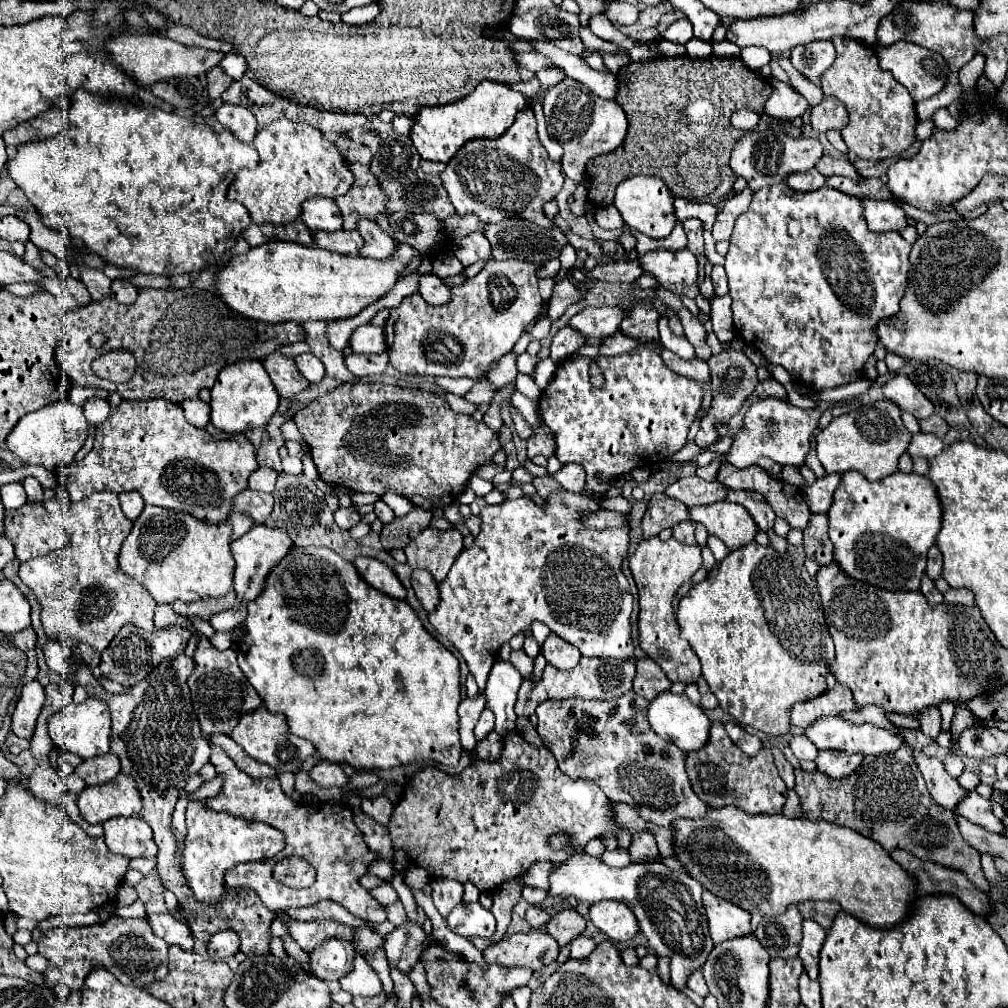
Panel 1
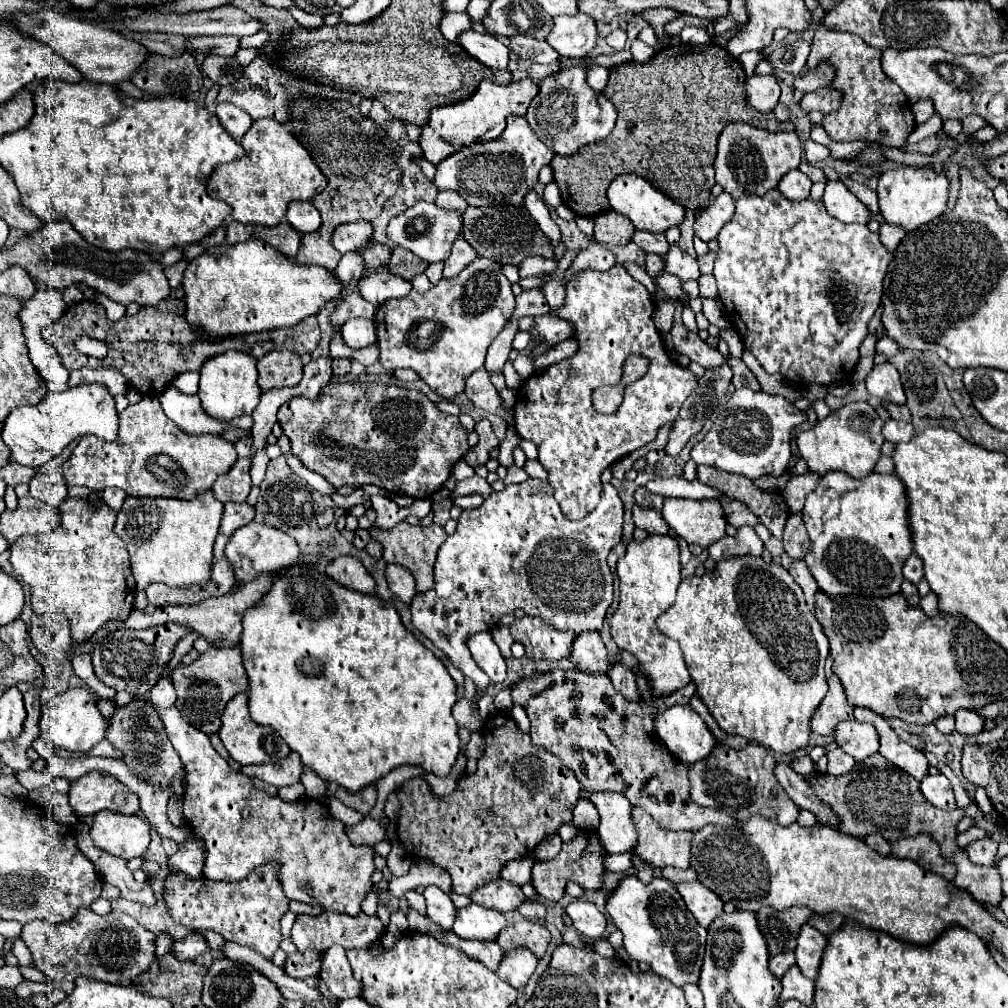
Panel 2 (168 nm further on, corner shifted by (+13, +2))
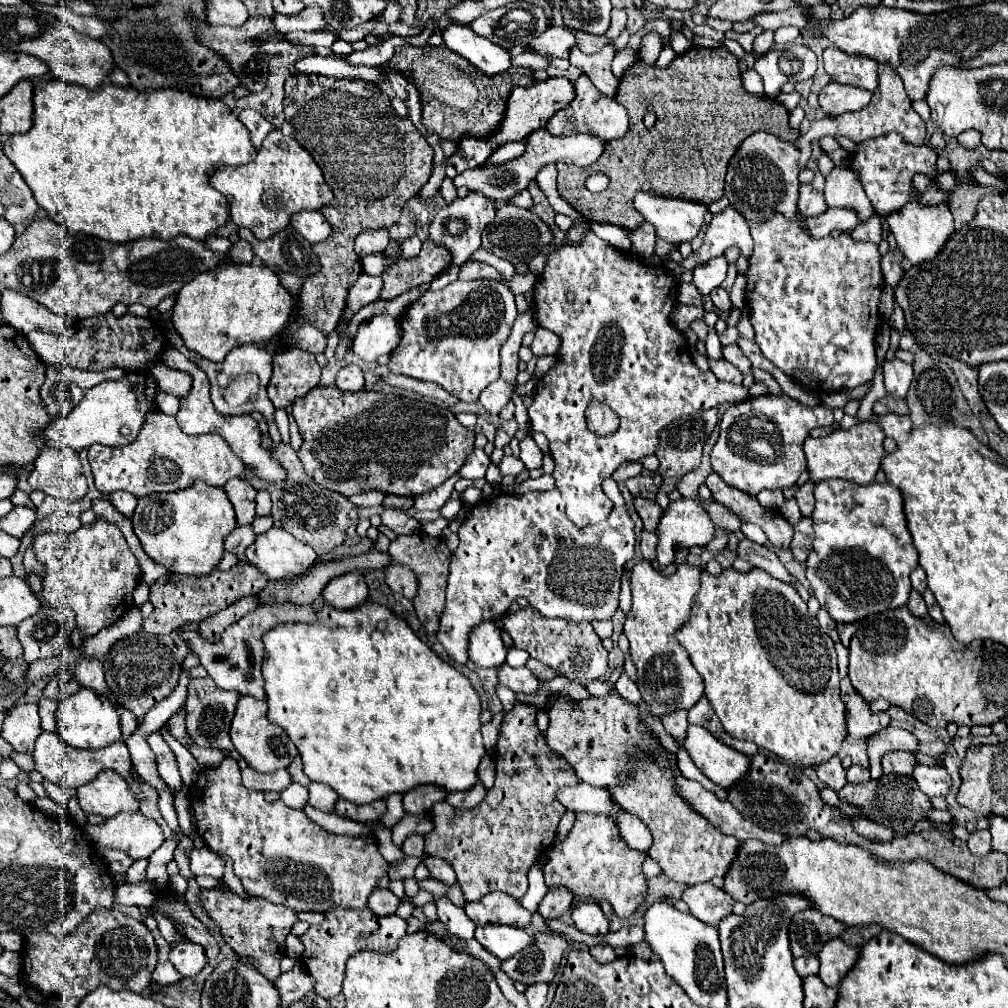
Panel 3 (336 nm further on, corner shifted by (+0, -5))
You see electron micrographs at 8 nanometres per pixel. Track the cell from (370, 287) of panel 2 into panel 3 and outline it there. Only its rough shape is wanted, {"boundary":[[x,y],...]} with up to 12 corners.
{"boundary":[[361,274],[349,288],[343,316],[381,298],[381,278]]}

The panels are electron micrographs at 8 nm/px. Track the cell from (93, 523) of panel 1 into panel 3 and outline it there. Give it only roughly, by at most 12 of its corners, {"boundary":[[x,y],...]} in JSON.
{"boundary":[[97,518],[33,538],[49,608],[89,638],[135,606],[141,568]]}

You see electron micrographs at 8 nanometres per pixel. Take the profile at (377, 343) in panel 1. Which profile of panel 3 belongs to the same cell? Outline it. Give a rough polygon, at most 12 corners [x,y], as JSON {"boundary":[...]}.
{"boundary":[[375,316],[353,340],[353,352],[375,362],[401,338],[401,320]]}

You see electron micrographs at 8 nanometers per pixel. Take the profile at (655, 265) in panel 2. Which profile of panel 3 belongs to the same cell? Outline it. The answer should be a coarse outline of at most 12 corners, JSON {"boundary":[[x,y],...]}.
{"boundary":[[727,206],[709,222],[703,246],[679,264],[663,266],[679,282],[683,272],[731,246],[749,258],[753,238],[741,212]]}

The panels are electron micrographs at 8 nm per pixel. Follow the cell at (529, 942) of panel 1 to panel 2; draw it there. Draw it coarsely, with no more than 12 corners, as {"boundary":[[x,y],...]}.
{"boundary":[[528,949],[508,951],[498,977],[524,991],[538,959]]}

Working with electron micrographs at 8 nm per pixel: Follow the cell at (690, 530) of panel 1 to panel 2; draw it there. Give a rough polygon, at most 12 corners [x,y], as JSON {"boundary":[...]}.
{"boundary":[[634,503],[632,519],[650,535],[668,533],[662,515]]}

